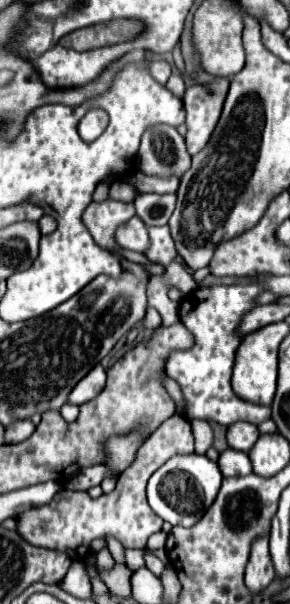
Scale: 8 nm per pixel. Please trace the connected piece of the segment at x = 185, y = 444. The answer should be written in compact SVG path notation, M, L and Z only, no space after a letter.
M170 416L160 428L140 446L136 460L120 474L116 488L100 498L90 498L88 492L80 490L60 490L52 504L46 508L32 508L18 518L18 532L34 546L44 546L70 554L72 558L85 560L90 555L90 543L96 538L114 536L124 548L146 548L148 536L162 530L164 520L152 512L146 502L146 482L148 478L172 456L192 454L194 436L190 422L184 416Z

